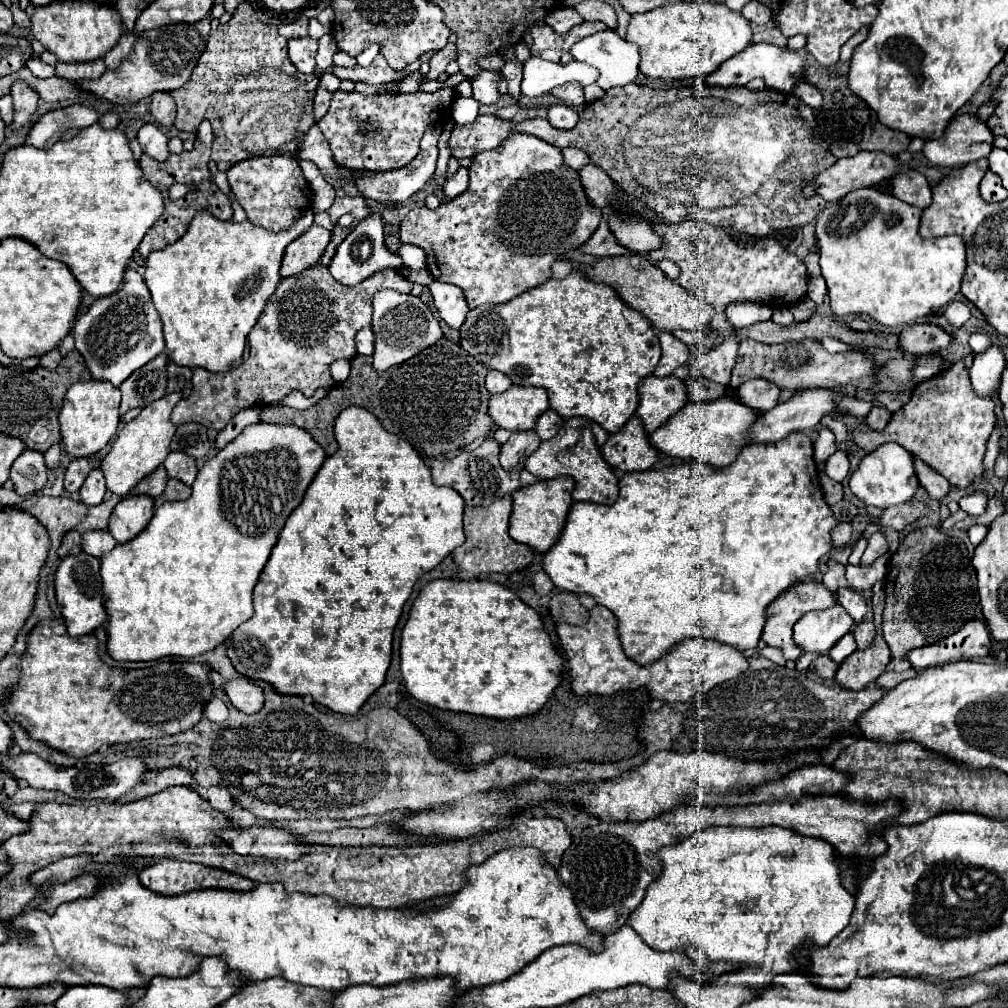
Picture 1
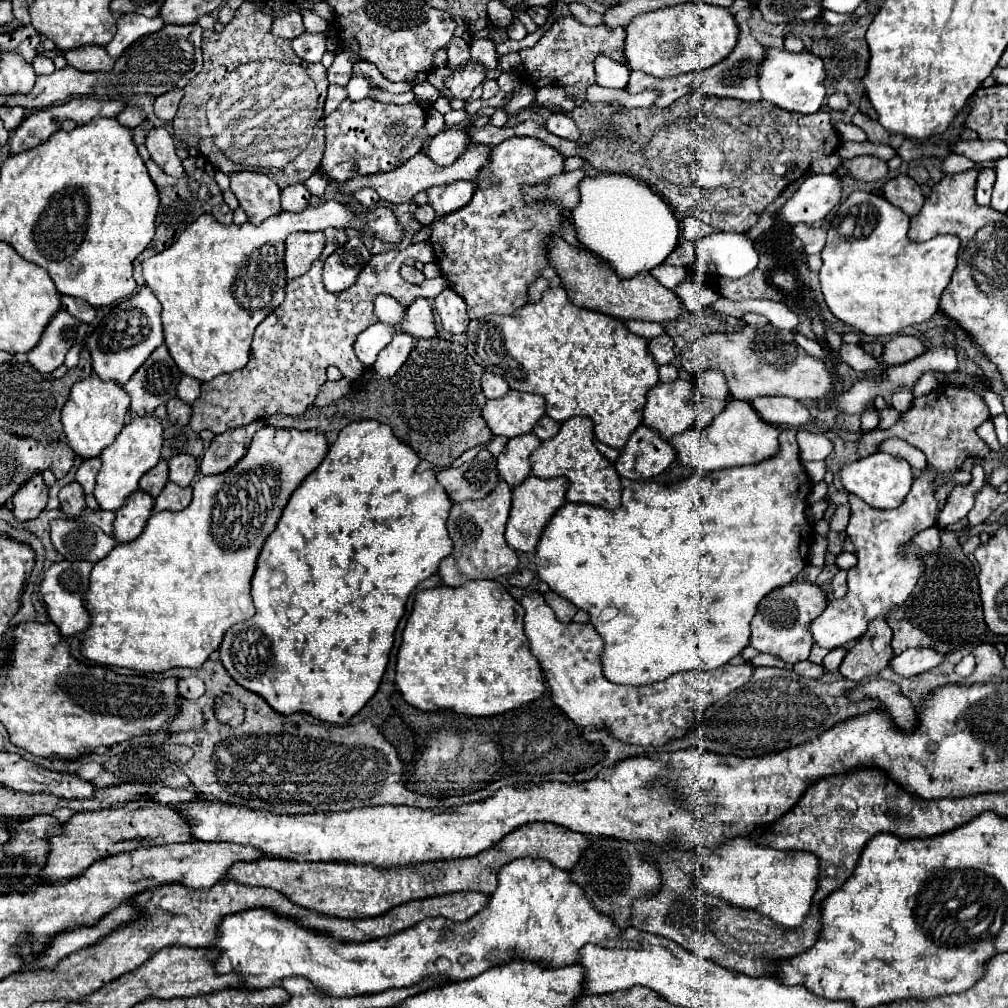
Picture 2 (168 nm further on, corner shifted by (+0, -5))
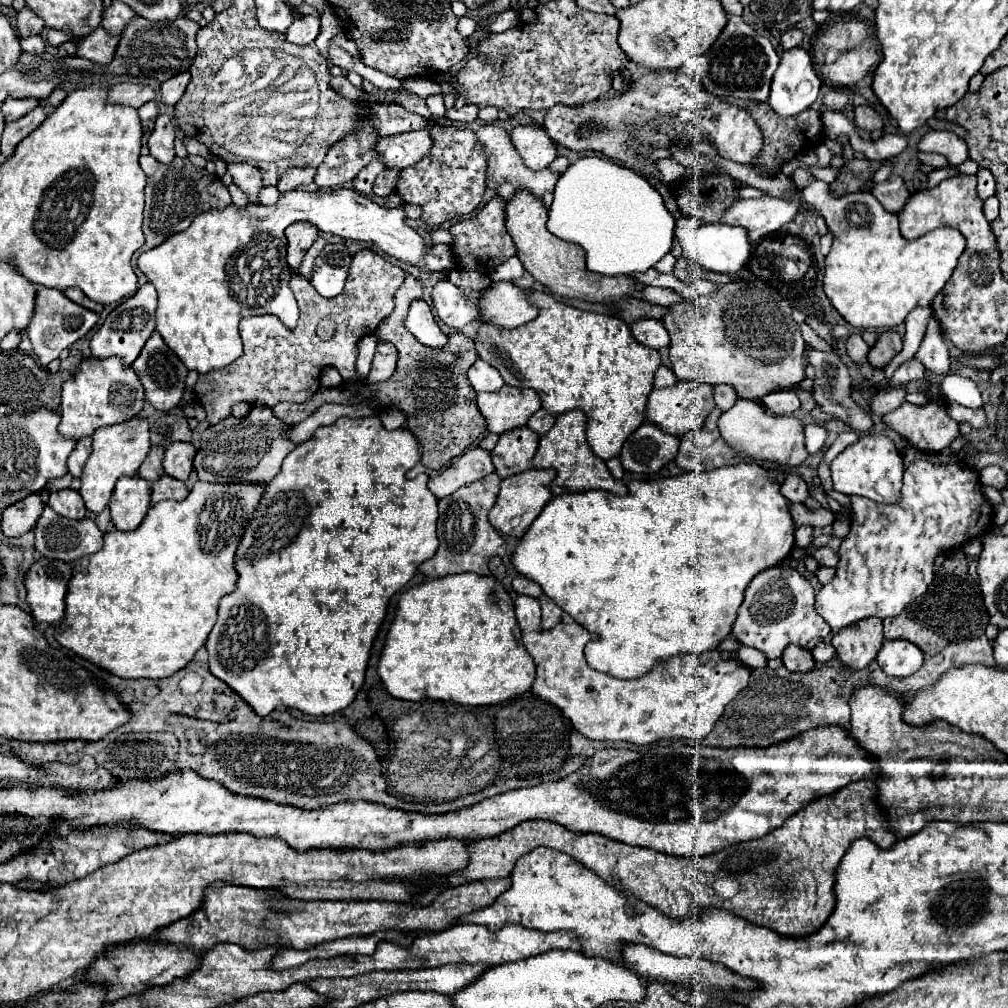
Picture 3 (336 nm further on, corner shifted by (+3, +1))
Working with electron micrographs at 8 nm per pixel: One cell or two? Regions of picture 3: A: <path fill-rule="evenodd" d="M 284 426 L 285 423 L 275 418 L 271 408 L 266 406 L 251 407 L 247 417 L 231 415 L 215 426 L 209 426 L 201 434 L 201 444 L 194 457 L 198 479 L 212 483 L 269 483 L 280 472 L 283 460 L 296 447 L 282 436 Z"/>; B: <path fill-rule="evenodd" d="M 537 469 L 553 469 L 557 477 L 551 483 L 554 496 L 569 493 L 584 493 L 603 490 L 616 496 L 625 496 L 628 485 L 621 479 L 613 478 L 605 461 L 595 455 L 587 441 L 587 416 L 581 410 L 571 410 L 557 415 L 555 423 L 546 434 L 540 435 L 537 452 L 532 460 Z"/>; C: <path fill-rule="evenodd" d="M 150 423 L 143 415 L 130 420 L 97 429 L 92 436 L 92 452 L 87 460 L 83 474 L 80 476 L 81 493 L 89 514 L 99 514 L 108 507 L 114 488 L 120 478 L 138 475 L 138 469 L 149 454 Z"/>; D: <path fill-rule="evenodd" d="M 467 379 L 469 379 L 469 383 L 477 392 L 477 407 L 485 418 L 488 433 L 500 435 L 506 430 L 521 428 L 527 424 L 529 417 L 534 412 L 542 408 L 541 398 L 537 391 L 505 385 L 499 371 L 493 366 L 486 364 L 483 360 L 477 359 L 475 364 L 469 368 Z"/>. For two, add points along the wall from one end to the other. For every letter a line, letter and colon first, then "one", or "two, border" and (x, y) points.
A: one
B: one
C: one
D: two, border (504, 385), (496, 390), (477, 392)

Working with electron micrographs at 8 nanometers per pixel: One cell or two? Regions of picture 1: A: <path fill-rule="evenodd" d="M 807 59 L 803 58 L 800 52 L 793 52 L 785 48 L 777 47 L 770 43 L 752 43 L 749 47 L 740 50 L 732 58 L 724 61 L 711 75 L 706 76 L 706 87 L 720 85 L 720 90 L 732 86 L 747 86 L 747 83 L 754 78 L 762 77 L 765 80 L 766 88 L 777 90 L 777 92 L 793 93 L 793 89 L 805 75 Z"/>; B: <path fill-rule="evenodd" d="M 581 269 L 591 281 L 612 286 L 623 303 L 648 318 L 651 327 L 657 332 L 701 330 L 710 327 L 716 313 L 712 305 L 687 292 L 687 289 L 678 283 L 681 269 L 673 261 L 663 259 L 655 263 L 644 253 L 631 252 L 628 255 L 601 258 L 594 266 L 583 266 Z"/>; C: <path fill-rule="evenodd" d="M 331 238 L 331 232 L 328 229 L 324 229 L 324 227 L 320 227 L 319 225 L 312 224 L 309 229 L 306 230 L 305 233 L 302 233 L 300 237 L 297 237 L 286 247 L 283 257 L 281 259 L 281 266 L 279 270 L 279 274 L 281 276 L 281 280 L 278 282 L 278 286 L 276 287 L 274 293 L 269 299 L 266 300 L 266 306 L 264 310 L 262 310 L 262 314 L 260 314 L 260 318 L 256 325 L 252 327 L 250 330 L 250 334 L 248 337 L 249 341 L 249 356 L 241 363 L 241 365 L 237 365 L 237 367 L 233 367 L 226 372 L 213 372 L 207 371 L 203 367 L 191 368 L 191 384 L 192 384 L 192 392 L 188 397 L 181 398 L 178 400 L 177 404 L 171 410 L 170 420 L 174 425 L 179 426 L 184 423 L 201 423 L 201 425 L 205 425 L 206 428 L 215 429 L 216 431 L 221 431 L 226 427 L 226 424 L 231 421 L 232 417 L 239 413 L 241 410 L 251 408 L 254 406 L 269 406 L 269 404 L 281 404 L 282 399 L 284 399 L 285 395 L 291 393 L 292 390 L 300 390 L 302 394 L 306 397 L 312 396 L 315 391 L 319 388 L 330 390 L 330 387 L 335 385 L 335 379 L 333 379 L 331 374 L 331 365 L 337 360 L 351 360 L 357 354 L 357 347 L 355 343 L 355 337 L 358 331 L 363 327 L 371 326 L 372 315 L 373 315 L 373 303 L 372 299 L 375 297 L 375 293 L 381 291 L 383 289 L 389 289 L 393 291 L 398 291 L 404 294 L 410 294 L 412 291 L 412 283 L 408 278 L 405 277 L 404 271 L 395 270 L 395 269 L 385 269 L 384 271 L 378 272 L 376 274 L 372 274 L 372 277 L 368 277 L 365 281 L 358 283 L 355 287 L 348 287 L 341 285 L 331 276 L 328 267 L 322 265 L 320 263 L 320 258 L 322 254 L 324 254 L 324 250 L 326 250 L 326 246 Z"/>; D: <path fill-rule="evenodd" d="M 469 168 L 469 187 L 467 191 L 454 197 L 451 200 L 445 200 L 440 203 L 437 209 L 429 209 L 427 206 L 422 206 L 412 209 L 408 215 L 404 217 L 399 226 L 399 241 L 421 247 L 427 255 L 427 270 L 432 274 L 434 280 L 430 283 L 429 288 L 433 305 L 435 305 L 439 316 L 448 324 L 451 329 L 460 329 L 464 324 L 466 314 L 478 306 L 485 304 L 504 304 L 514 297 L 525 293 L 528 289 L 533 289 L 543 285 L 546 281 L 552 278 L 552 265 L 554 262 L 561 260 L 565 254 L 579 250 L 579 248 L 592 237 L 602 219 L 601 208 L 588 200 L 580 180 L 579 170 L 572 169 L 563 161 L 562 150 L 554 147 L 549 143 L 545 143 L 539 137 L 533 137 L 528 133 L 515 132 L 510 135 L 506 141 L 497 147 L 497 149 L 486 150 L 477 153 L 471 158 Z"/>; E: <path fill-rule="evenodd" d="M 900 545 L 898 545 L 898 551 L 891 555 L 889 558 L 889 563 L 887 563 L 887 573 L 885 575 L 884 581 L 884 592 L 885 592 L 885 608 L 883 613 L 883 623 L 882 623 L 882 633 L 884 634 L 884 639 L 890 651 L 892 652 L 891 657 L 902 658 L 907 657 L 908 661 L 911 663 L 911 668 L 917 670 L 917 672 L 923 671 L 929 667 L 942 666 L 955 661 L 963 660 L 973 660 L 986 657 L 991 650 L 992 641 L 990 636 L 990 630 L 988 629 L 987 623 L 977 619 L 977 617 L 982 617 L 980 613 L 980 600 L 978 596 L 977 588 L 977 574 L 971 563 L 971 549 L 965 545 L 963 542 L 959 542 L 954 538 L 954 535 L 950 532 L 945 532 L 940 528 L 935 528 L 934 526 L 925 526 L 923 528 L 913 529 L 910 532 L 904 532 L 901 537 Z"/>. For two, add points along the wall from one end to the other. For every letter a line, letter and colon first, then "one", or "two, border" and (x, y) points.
A: one
B: two, border (656, 263), (665, 276), (676, 280)
C: two, border (318, 262), (296, 274), (281, 278)
D: two, border (434, 279), (442, 279), (458, 286), (469, 309)
E: two, border (976, 619), (968, 620), (952, 634), (935, 642), (913, 648), (907, 656)

